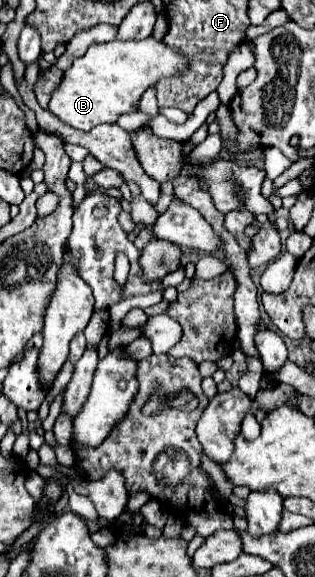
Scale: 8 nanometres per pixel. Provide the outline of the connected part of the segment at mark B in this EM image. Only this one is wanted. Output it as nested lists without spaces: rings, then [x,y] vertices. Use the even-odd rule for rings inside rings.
[[[146,37],[140,41],[110,41],[92,45],[84,57],[76,59],[58,89],[52,93],[50,111],[80,131],[90,131],[100,123],[116,123],[120,115],[138,111],[138,103],[146,89],[162,79],[186,73],[188,59],[184,51],[166,47],[164,41]]]

